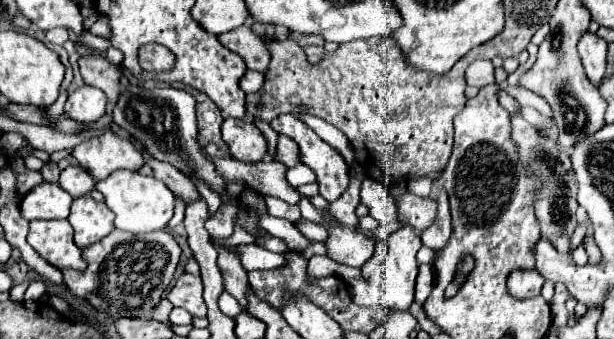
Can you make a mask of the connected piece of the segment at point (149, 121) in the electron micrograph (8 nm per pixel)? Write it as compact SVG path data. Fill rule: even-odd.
M130 83L130 85L122 87L122 91L120 91L120 97L112 109L112 123L116 123L130 137L140 141L150 157L154 157L158 161L166 161L166 163L174 165L176 169L180 169L180 173L204 181L212 191L216 191L220 195L220 201L222 201L220 207L236 205L240 211L236 215L234 225L246 229L250 235L260 239L264 229L258 223L260 221L258 213L244 205L242 195L228 193L228 181L216 171L214 163L206 157L202 145L198 143L198 127L196 127L194 109L196 109L196 101L186 91L178 91L172 87L144 89L140 83Z

